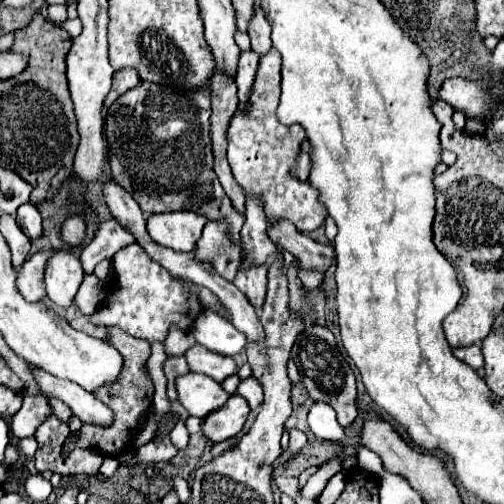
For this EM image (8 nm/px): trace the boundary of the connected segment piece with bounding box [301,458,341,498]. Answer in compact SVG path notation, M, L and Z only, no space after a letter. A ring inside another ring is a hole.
M333 458L331 462L325 462L325 464L319 466L319 470L307 480L307 484L301 488L301 494L303 494L305 498L317 498L317 496L323 492L327 480L329 480L333 474L337 474L337 472L341 472L341 460L339 460L339 458Z

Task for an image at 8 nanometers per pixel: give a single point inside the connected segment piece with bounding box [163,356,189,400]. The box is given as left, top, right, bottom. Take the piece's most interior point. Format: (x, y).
(174, 366)

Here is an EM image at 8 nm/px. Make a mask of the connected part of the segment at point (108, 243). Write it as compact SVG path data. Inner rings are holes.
M115 218L103 222L95 234L95 238L91 240L91 244L87 244L81 252L81 262L83 262L83 270L85 274L93 274L95 266L105 260L111 258L117 250L121 250L127 244L133 244L133 236L121 228L117 224Z

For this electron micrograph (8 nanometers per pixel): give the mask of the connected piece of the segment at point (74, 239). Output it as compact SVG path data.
M67 218L61 228L61 236L67 242L67 246L81 244L81 240L85 236L85 222L81 218Z

